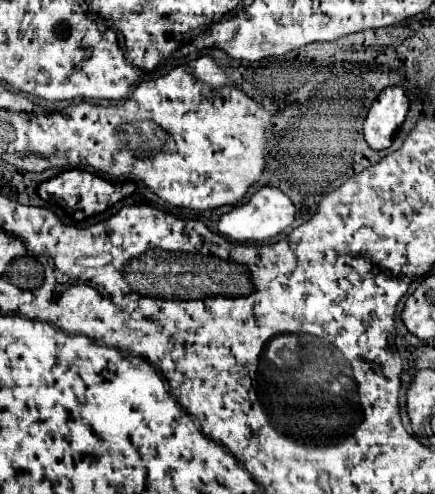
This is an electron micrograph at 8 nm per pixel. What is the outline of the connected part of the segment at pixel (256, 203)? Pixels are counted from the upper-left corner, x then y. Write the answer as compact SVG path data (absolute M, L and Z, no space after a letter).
M261 187L247 203L233 207L219 219L219 233L231 237L233 241L265 241L291 227L293 221L295 221L295 207L291 199L279 189Z

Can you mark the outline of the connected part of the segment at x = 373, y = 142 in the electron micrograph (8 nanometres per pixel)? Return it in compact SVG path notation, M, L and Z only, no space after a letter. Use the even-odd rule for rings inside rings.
M387 87L379 93L363 125L363 135L371 149L387 149L393 143L397 129L409 113L409 105L411 101L403 87Z

